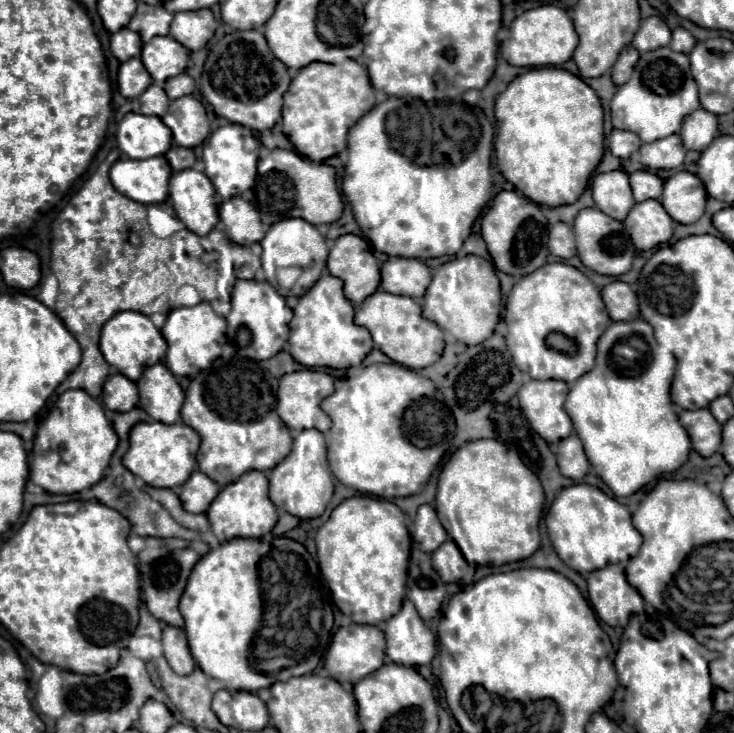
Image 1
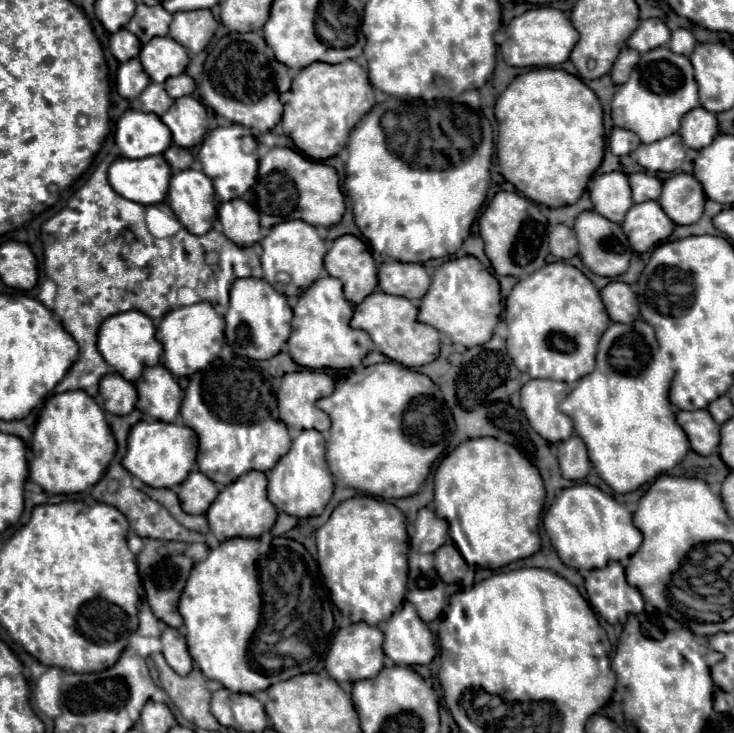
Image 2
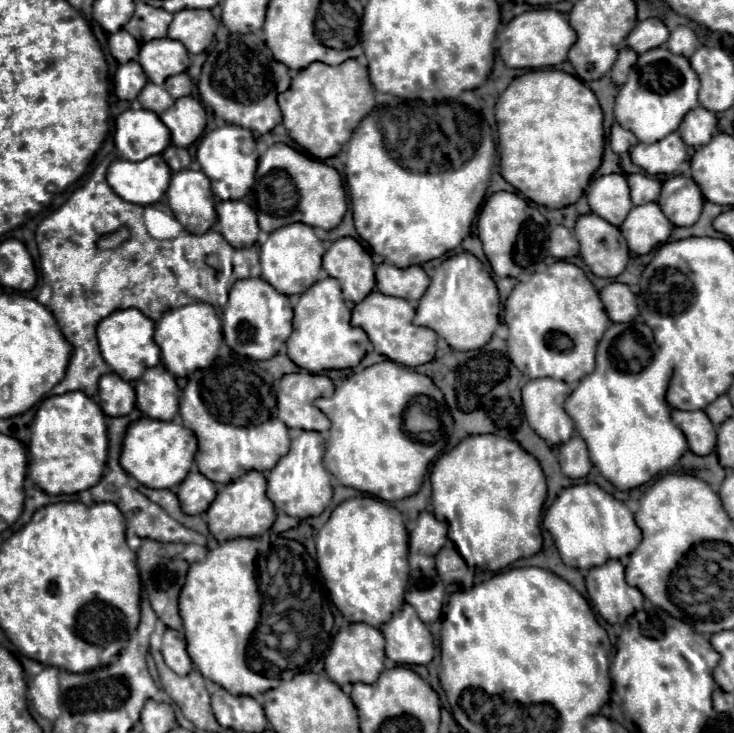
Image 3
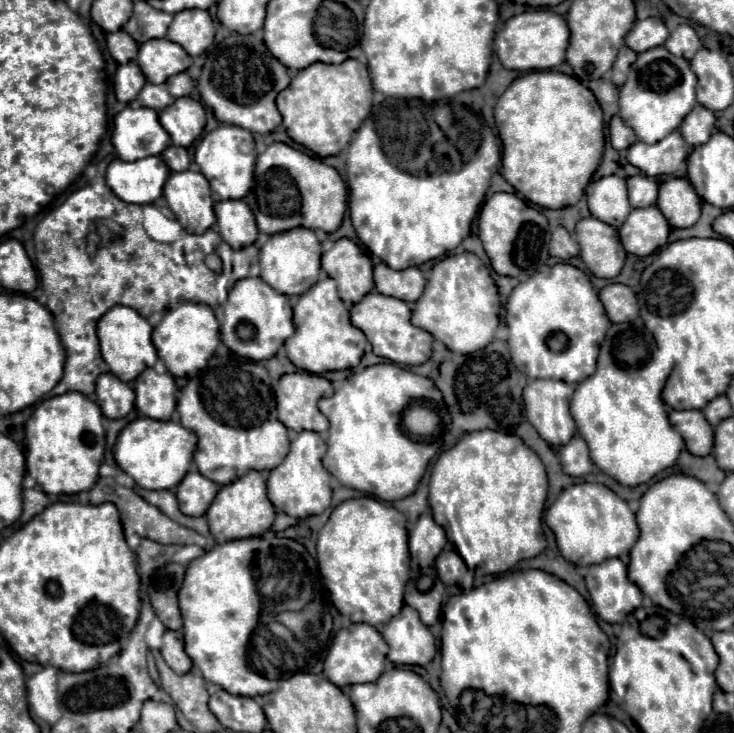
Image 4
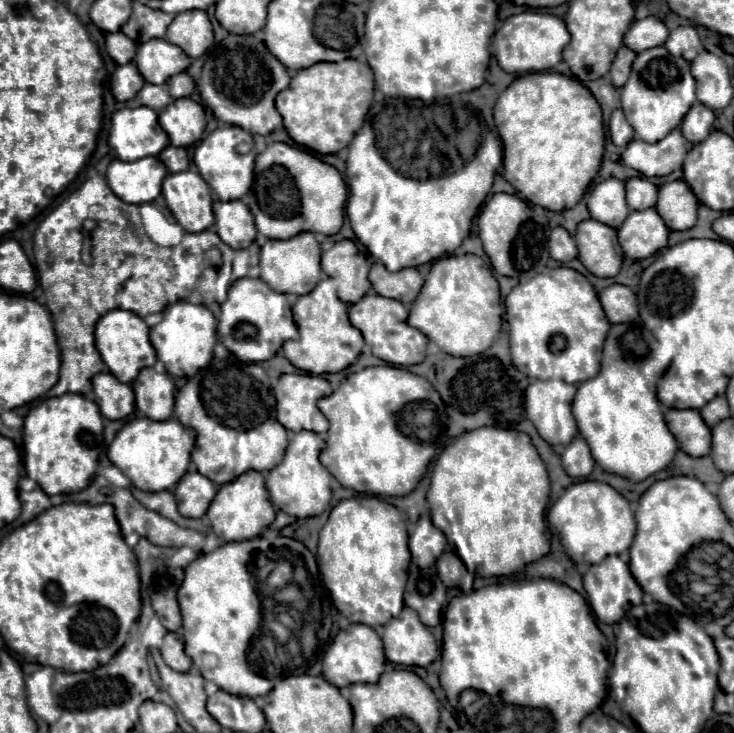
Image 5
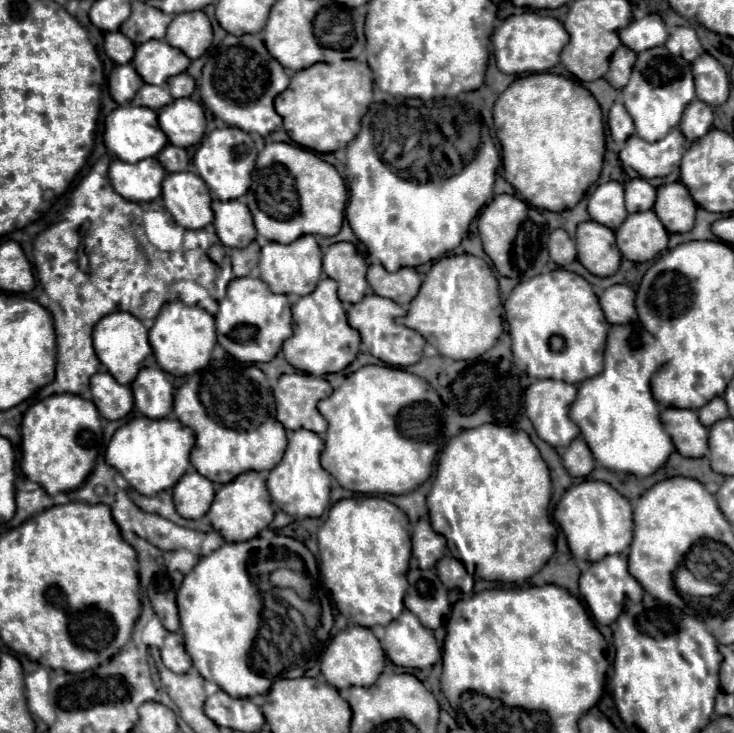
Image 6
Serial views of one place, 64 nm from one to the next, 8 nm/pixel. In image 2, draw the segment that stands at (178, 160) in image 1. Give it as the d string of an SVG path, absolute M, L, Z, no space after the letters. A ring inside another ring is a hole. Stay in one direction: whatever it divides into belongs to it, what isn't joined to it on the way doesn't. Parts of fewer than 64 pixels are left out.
M170 146L170 148L164 152L164 158L168 160L172 172L180 172L180 170L184 170L184 168L190 168L190 164L192 164L192 154L190 154L190 150L180 148L180 146Z

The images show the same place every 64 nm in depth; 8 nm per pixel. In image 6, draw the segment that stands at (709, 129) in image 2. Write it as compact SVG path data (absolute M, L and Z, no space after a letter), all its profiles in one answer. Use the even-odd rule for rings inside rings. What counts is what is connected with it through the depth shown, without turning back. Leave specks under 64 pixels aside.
M692 100L692 104L688 104L688 108L684 110L680 130L684 132L688 142L694 142L712 128L712 120L714 120L712 108L702 100Z

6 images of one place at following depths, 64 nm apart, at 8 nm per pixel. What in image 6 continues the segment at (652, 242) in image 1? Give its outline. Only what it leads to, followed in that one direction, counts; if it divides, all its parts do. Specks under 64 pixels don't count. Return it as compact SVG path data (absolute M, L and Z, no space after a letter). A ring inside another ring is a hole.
M646 210L630 214L624 220L624 224L616 230L616 242L626 260L646 262L666 250L668 232L654 210Z

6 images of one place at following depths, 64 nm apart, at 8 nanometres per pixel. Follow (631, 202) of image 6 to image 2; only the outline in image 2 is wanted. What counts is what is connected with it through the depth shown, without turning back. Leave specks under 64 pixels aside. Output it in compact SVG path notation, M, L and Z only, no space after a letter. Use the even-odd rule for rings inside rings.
M636 172L630 174L630 188L632 188L632 200L636 204L644 202L644 200L658 200L660 190L662 190L662 182L646 172Z

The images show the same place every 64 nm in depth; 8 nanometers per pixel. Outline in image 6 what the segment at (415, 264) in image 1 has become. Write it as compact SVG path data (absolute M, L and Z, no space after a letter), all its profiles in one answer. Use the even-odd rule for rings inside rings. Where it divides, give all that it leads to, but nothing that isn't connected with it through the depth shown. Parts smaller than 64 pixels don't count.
M372 264L368 270L368 284L374 294L396 300L396 304L406 306L420 288L420 276L414 268L400 268L398 272L388 272L382 264Z

